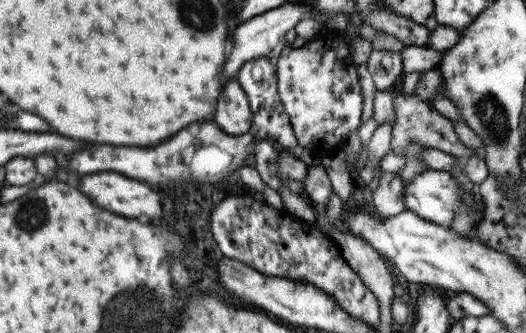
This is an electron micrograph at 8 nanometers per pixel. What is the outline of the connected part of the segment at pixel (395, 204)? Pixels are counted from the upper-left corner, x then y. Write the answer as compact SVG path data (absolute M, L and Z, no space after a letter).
M384 172L378 179L378 185L372 192L373 207L377 217L389 219L397 213L402 213L405 208L402 202L404 181L398 172Z

